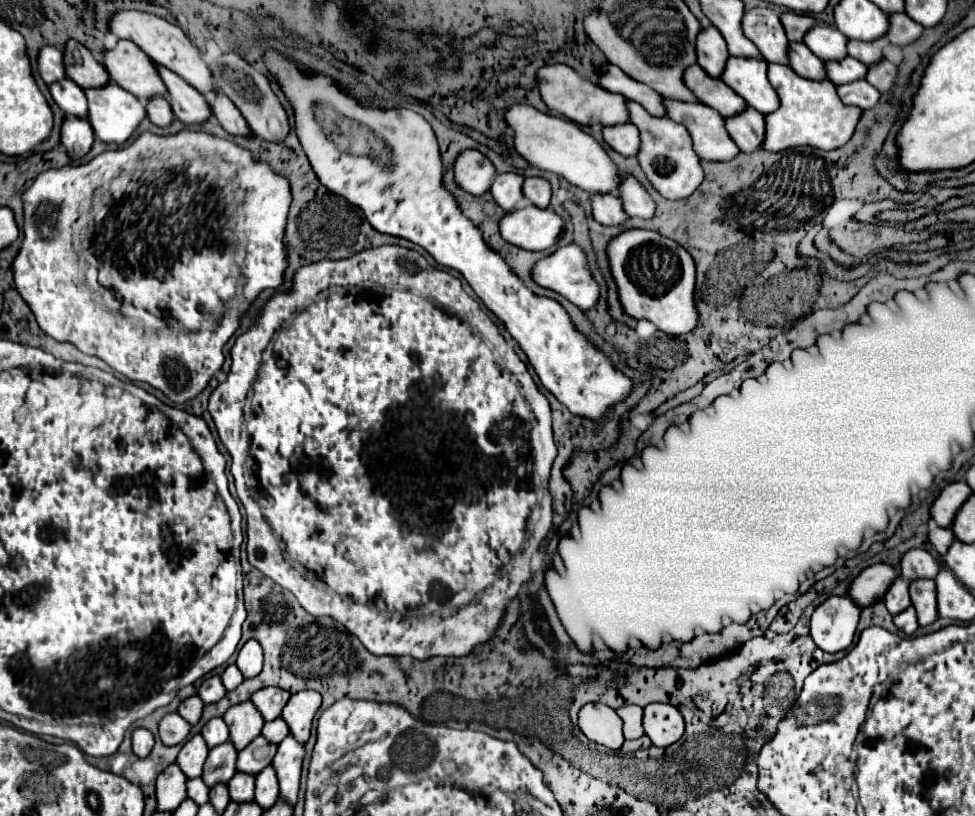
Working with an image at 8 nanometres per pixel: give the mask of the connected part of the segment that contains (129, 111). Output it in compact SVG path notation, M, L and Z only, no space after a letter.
M107 83L97 89L85 89L87 95L87 121L97 139L105 143L125 143L137 129L139 121L145 117L145 105L135 99L129 91L123 91L117 83Z

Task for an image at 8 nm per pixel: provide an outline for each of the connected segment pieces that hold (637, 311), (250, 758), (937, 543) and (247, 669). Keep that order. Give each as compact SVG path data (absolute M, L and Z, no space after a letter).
M627 229L609 241L605 251L621 307L629 317L647 319L671 337L695 329L699 319L693 305L695 261L679 243L659 235L657 231Z
M259 735L243 751L239 751L237 771L257 775L271 763L271 759L275 757L275 751L277 751L277 745L271 745L267 739Z
M929 525L929 535L927 535L927 541L943 555L949 545L955 541L951 529L943 529L943 527L937 527L937 525Z
M249 639L241 647L235 665L239 667L239 671L243 673L245 679L251 679L251 677L259 675L259 671L263 669L263 649L261 649L261 645L255 639Z

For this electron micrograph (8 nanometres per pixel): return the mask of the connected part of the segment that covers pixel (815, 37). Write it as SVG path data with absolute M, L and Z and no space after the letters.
M815 25L805 33L803 43L823 61L841 61L847 55L847 39L835 27Z

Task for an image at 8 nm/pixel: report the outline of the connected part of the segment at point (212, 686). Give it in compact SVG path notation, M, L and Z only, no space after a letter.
M213 675L213 677L205 679L203 685L201 685L201 689L199 689L199 697L201 697L201 701L205 705L211 705L211 703L221 701L225 693L227 691L223 689L223 683L221 683L221 677L219 675Z

